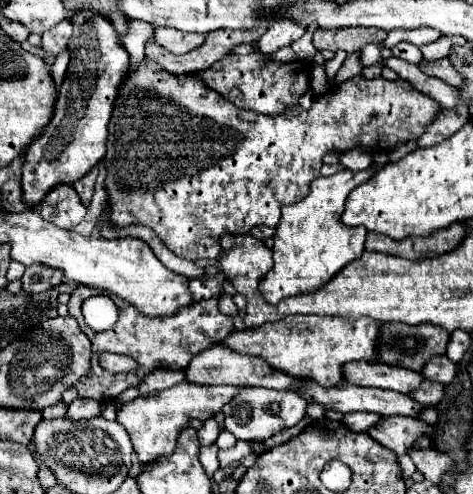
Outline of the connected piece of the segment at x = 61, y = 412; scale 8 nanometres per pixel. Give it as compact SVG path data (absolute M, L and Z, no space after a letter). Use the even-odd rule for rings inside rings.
M60 400L54 407L48 407L42 411L42 419L54 419L63 417L66 414L68 405Z

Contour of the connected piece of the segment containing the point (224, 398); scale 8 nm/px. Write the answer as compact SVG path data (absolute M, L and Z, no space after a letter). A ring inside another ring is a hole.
M190 381L178 383L170 389L140 395L134 401L122 405L118 409L118 423L122 423L134 443L134 451L138 453L142 465L170 455L176 449L178 435L190 425L192 419L206 421L214 413L222 409L234 395L238 393L238 387L220 387L220 385L196 385Z

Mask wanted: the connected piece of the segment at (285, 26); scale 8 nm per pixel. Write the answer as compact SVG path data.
M280 19L280 21L276 21L268 27L268 31L262 35L262 39L258 39L256 49L260 53L266 53L266 55L276 53L278 49L282 49L282 47L290 45L292 41L296 41L304 31L306 31L304 25L292 23L288 19Z

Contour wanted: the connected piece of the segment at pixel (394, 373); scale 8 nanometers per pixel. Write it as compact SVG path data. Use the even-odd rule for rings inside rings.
M348 363L344 367L344 377L348 383L362 385L362 387L380 387L380 389L392 389L398 393L410 393L420 387L422 373L416 371L406 371L402 367L386 365L386 363Z

